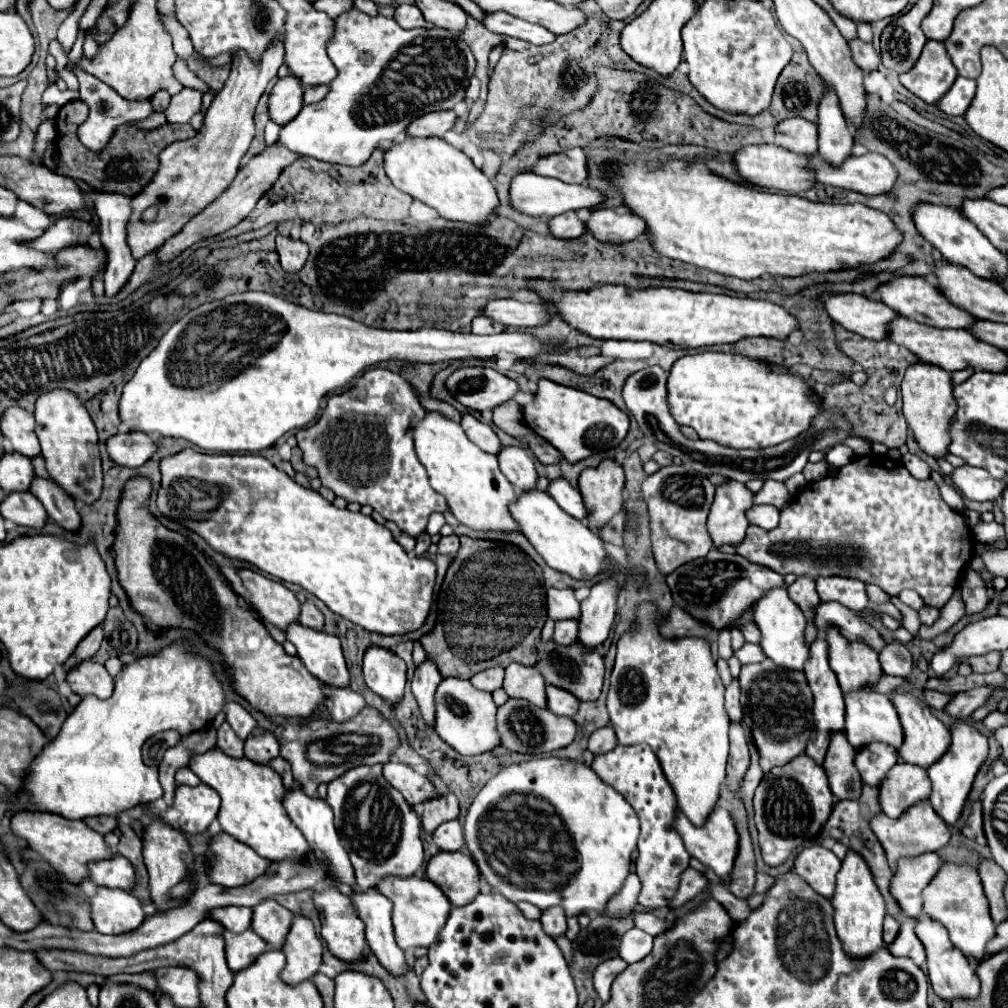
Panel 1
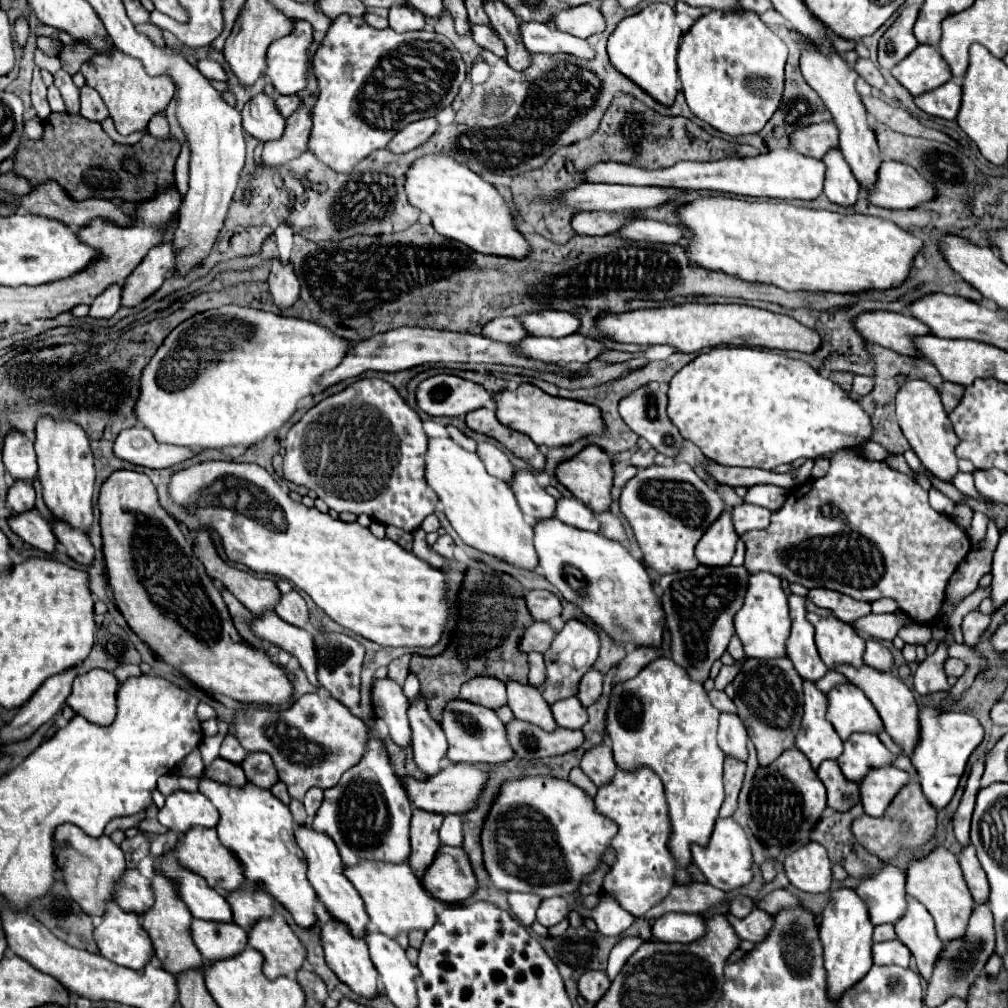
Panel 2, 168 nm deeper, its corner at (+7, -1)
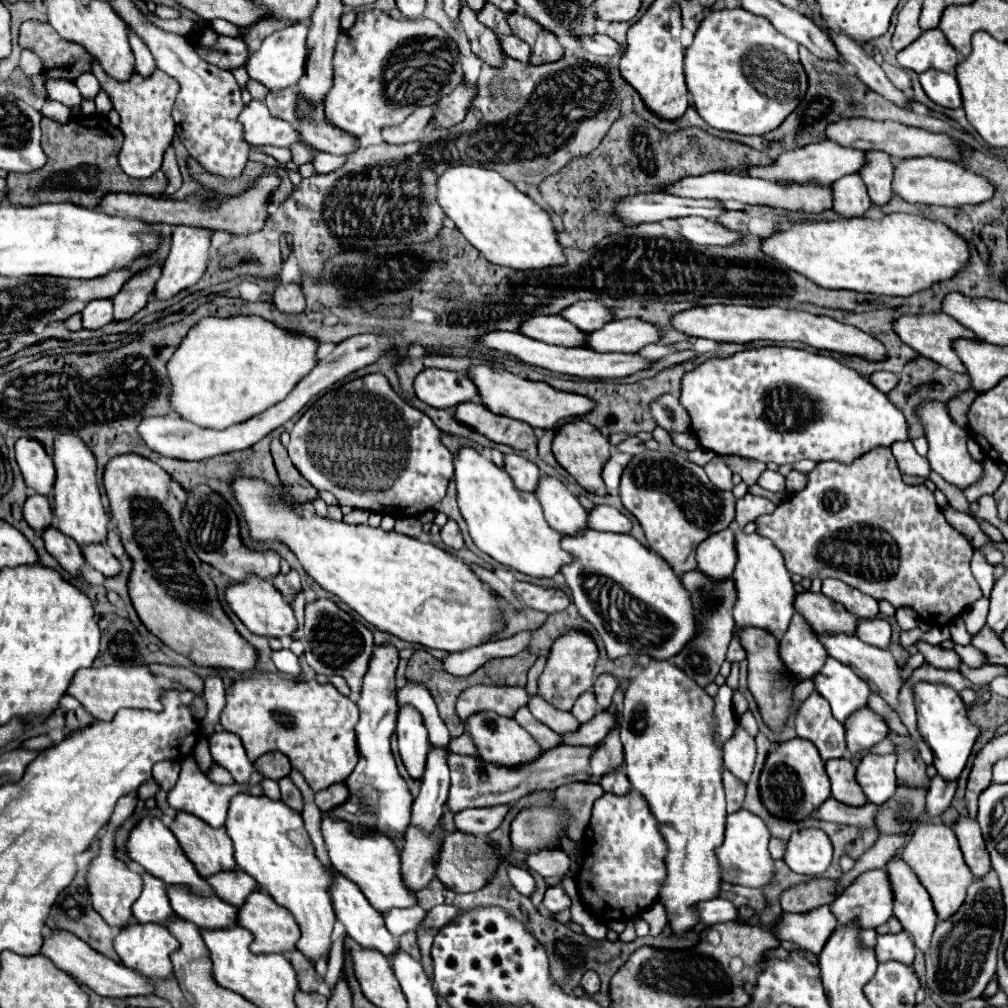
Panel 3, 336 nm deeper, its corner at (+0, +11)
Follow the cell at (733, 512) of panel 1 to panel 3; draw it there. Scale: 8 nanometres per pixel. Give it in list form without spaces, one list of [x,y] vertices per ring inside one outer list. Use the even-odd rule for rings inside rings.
[[[732,528],[720,530],[708,536],[700,548],[696,548],[698,568],[708,576],[732,576],[736,564],[736,536]]]

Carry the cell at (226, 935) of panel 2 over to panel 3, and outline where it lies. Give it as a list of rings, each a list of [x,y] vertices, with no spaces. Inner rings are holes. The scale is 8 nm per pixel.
[[[168,888],[168,898],[174,912],[200,926],[202,930],[226,930],[238,926],[238,910],[218,896],[192,896],[186,888]]]

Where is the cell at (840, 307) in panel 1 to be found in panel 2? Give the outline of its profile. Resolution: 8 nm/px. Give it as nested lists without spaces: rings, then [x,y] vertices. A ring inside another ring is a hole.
[[[881,310],[861,314],[857,318],[857,330],[869,344],[879,344],[899,354],[917,356],[917,358],[919,352],[913,344],[913,338],[931,334],[931,330],[913,316],[881,312]]]

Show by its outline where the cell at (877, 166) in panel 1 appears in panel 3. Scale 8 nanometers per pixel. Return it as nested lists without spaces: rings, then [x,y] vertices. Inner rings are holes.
[[[934,156],[924,158],[906,158],[894,166],[892,192],[906,202],[912,204],[936,204],[936,206],[964,206],[964,204],[980,204],[992,198],[992,182],[968,172],[956,162],[940,160]]]

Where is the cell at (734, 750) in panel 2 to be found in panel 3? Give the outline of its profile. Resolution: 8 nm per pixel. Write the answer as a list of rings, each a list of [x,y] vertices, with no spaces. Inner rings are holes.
[[[738,722],[734,734],[724,742],[724,764],[742,782],[748,782],[754,768],[754,758],[756,758],[756,742]]]

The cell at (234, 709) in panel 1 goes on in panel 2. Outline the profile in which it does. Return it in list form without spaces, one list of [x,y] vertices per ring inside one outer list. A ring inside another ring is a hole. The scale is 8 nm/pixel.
[[[227,734],[225,740],[223,740],[223,744],[221,744],[219,758],[229,760],[229,762],[233,762],[233,764],[241,764],[245,756],[247,756],[247,752],[241,748],[241,744],[237,742],[237,738],[231,736],[231,734]]]

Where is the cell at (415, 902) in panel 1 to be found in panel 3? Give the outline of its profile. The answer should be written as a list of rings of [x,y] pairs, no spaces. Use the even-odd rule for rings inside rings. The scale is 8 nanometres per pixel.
[[[328,814],[322,818],[322,836],[328,848],[328,856],[332,866],[350,876],[352,882],[368,896],[368,902],[382,914],[392,908],[408,908],[418,904],[418,896],[410,890],[402,878],[400,870],[400,850],[388,836],[364,836],[364,832],[356,832],[356,828],[348,828],[344,820],[328,820]]]

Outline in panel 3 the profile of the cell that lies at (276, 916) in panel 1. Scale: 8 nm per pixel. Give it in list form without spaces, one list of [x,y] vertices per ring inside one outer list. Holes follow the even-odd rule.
[[[242,870],[220,872],[220,874],[210,876],[206,880],[212,882],[212,888],[218,898],[222,898],[224,902],[228,902],[236,908],[240,908],[246,902],[246,898],[258,888],[256,880],[252,880],[252,876],[248,876]]]

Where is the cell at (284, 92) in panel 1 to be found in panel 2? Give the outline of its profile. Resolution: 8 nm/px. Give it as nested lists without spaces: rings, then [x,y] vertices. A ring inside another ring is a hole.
[[[257,94],[245,104],[241,114],[243,114],[243,130],[253,138],[257,138],[259,142],[265,144],[269,140],[279,140],[283,136],[285,118],[277,112],[273,96]]]

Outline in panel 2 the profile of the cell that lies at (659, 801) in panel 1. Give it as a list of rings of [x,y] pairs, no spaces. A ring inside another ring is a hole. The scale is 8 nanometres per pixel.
[[[637,768],[633,774],[617,770],[611,784],[601,786],[595,796],[595,808],[605,818],[613,820],[619,828],[611,840],[615,862],[603,878],[603,894],[609,894],[635,918],[643,916],[649,908],[659,904],[673,888],[675,860],[667,848],[671,824],[667,816],[667,802],[663,784],[649,768]]]

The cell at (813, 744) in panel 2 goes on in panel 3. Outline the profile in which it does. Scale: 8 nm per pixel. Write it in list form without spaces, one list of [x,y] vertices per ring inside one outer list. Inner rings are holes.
[[[812,692],[800,704],[796,714],[796,732],[800,738],[814,742],[824,762],[848,756],[844,726],[832,716],[828,700],[824,700],[818,692]]]

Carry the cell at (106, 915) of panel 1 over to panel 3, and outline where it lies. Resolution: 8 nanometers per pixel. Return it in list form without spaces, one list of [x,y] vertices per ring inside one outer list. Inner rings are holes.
[[[130,922],[122,928],[118,928],[114,936],[114,950],[120,956],[122,964],[128,968],[136,968],[144,976],[150,978],[166,978],[172,972],[170,964],[170,954],[172,950],[178,948],[178,940],[168,932],[164,924],[140,924],[140,922]]]

